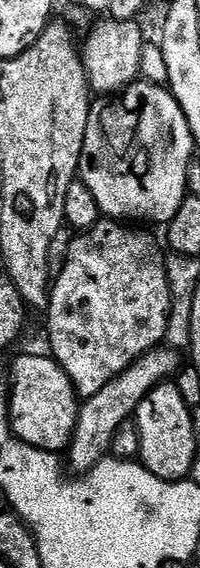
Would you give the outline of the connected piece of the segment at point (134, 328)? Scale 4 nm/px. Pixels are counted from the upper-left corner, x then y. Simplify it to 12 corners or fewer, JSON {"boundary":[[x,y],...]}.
{"boundary":[[102,218],[45,313],[79,397],[166,339],[166,256]]}

